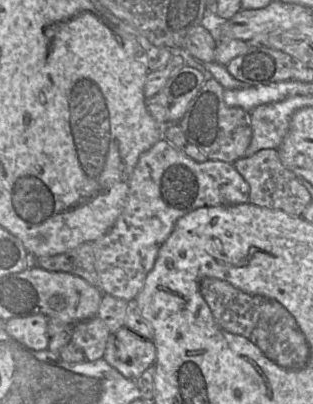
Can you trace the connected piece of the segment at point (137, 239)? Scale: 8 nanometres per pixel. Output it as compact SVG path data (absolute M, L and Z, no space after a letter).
M163 137L144 152L129 179L124 208L113 227L93 244L94 267L99 289L107 294L133 303L142 289L147 274L156 261L161 245L167 240L177 220L202 207L228 206L248 203L250 187L233 163L217 160L198 162L176 149Z

